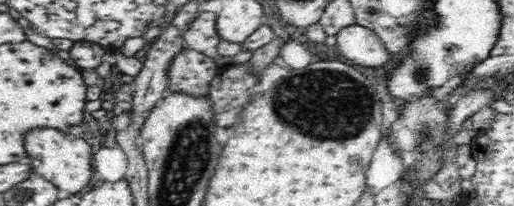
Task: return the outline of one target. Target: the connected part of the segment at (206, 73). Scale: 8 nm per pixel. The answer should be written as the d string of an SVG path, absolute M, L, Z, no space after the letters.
M181 48L167 70L167 90L193 98L210 96L210 83L219 67L213 59L191 48Z

